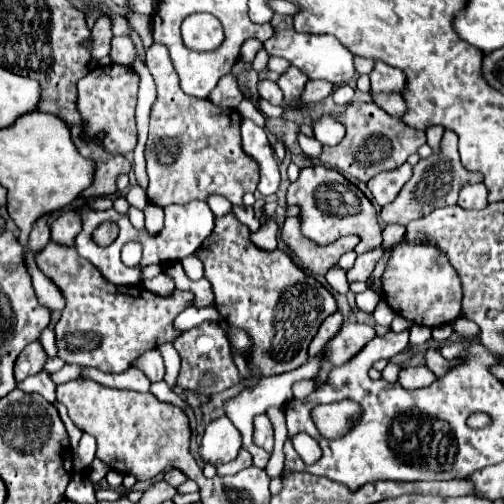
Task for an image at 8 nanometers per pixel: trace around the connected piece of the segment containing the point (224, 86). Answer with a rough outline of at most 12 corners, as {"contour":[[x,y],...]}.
{"contour":[[232,73],[208,97],[218,107],[238,107],[244,99]]}

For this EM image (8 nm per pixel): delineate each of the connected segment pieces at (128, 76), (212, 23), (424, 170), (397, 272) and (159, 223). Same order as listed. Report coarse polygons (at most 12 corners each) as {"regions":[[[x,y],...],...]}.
{"regions":[[[106,65],[78,81],[86,135],[126,155],[138,141],[138,73]],[[208,13],[182,23],[192,51],[214,51],[224,41],[222,23]],[[454,131],[420,159],[404,191],[382,207],[384,223],[408,225],[484,177],[464,169]],[[398,243],[382,275],[414,325],[462,315],[462,285],[432,243]],[[148,204],[143,211],[145,228],[157,234],[163,228],[163,208]]]}

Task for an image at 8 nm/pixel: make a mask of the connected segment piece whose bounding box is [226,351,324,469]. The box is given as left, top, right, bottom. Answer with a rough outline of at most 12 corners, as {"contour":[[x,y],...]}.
{"contour":[[324,351],[296,371],[262,377],[226,403],[244,449],[264,469],[270,453],[252,443],[252,417],[292,401],[292,385],[314,379]]}

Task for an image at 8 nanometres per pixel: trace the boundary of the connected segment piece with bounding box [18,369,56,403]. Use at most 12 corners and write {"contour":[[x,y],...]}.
{"contour":[[40,371],[18,387],[56,401],[56,383],[48,371]]}

